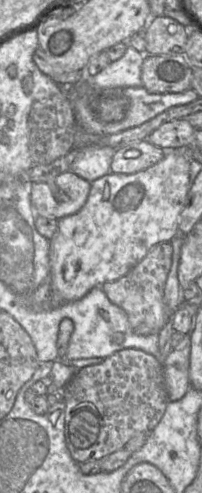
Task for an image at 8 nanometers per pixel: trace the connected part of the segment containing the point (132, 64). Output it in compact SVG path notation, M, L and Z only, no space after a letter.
M128 45L120 59L109 63L95 76L85 77L85 80L100 88L140 87L144 55Z

